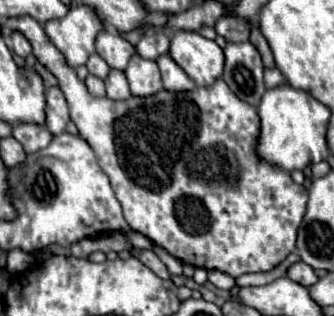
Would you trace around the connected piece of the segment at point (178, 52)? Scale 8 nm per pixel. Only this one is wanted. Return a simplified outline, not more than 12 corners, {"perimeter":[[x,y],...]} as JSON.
{"perimeter":[[176,32],[170,56],[198,86],[224,72],[222,48]]}

